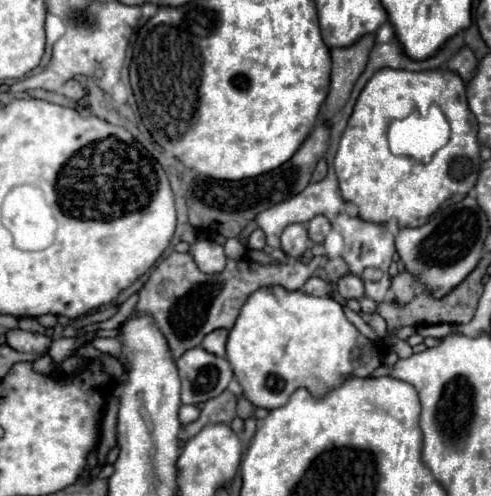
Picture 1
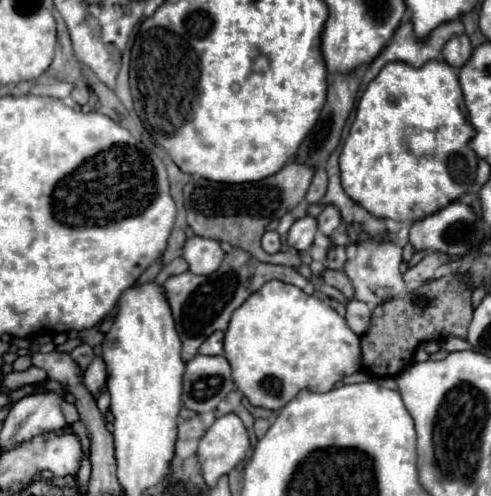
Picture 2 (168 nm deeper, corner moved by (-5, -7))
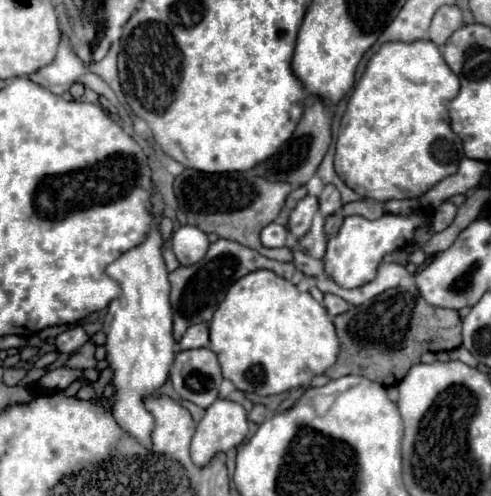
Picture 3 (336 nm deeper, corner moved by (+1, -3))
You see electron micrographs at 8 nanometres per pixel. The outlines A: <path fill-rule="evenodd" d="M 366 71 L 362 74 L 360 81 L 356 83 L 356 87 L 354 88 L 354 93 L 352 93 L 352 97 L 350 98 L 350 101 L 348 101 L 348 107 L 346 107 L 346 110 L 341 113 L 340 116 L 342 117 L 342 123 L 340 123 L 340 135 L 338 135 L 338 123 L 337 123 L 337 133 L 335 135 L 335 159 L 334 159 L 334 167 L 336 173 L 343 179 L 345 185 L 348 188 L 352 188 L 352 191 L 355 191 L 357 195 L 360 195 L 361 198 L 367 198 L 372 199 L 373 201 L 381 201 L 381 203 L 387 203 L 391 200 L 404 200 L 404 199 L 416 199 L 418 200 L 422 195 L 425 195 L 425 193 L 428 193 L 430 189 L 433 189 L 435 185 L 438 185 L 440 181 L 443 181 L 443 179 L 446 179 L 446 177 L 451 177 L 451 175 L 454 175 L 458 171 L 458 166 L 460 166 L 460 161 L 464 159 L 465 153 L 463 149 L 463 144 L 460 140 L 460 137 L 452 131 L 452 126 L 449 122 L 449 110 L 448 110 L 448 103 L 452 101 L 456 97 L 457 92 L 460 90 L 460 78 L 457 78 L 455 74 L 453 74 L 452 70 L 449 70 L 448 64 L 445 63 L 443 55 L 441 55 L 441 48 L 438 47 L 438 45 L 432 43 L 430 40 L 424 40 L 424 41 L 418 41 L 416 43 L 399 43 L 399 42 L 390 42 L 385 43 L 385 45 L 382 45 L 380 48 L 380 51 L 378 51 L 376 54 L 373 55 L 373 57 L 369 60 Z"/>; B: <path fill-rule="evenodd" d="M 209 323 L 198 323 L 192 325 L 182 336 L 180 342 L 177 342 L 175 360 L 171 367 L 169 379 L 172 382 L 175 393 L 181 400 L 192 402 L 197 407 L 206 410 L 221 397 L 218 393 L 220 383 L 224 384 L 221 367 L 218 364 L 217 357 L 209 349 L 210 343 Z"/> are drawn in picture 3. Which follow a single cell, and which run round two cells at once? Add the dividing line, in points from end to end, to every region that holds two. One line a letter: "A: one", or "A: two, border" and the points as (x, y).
A: one
B: two, border (208, 348), (198, 347), (179, 349), (177, 351)

